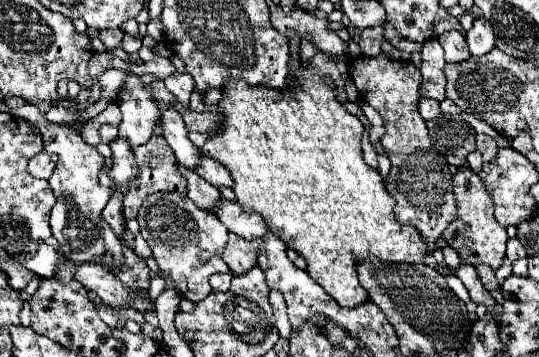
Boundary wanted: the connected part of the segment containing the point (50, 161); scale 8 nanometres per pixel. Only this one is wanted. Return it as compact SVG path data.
M37 153L35 157L29 159L27 163L27 171L37 177L37 179L49 179L53 175L57 163L57 155L49 155L49 153Z

